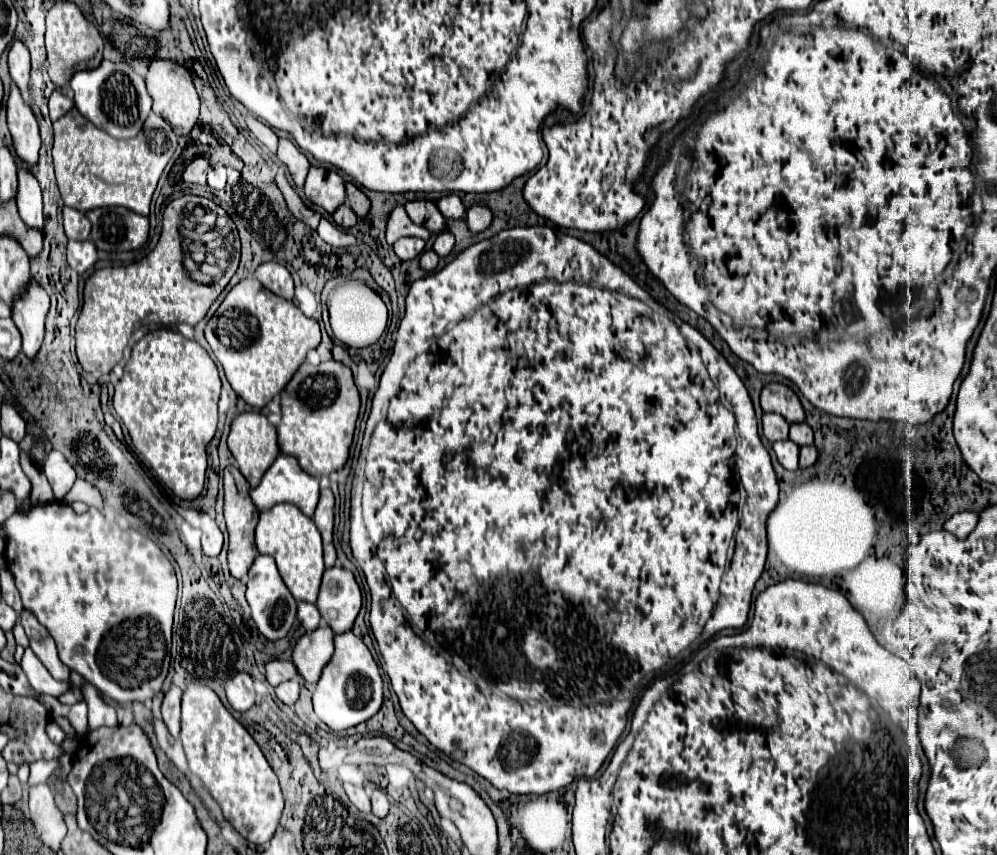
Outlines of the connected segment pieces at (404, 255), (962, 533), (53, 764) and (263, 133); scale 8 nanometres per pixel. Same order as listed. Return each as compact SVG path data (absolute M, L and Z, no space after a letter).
M404 237L404 239L398 239L398 241L394 243L394 253L396 253L402 261L414 259L414 257L418 257L422 251L424 251L424 241L418 239L418 237Z
M962 511L962 513L956 513L952 515L946 523L944 523L944 529L954 533L956 537L966 537L968 533L972 533L978 525L978 513L974 511Z
M34 761L30 765L30 779L28 779L28 785L34 787L38 783L46 783L46 779L52 775L52 771L58 769L58 761Z
M246 117L246 125L248 125L248 129L252 131L252 135L254 135L258 141L262 141L270 151L276 151L278 137L276 137L276 133L274 133L268 125L264 125L262 121L258 121L256 117Z

